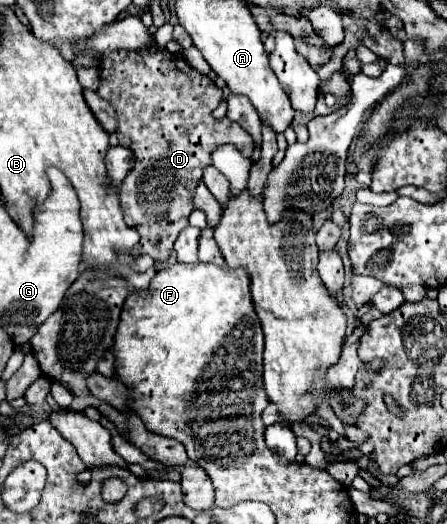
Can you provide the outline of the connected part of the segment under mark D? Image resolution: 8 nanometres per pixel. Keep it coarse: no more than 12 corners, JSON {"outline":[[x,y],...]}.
{"outline":[[156,41],[106,51],[98,93],[136,161],[132,255],[168,261],[220,145],[222,89]]}

